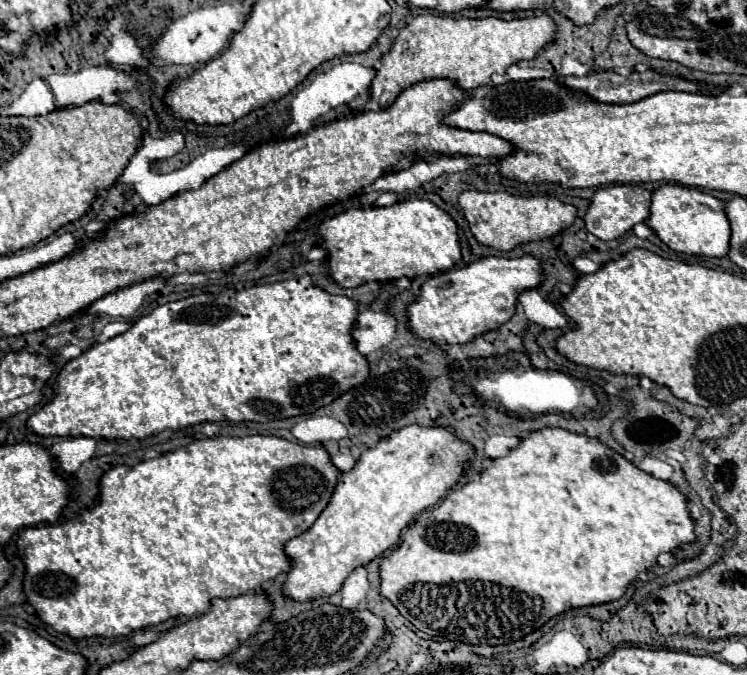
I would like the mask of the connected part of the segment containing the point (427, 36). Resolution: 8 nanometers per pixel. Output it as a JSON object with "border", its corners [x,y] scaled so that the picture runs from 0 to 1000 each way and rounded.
{"border":[[[734,21],[691,30],[653,27],[602,27],[602,24],[557,24],[535,44],[527,68],[511,83],[506,110],[498,121],[498,145],[509,148],[514,136],[533,142],[546,127],[576,119],[602,116],[621,133],[637,133],[656,121],[659,110],[675,110],[683,95],[712,89],[720,77],[742,59],[744,36]]]}

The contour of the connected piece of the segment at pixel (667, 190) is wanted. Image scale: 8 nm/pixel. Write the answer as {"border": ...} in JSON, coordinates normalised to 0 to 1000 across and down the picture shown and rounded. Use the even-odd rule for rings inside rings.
{"border":[[[889,273],[873,290],[867,335],[905,373],[934,379],[972,379],[977,370],[977,329],[969,314],[969,299],[934,279]]]}

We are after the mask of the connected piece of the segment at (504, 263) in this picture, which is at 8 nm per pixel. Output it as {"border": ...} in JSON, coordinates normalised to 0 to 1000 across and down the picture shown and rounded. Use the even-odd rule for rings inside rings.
{"border":[[[712,376],[699,382],[651,379],[621,397],[584,406],[562,427],[562,441],[546,453],[549,489],[584,510],[621,510],[683,474],[691,462],[696,433],[718,427],[726,409],[726,388]]]}

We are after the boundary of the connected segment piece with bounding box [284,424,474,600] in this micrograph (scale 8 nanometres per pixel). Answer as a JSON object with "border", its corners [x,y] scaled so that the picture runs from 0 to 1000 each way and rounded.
{"border":[[[549,628],[511,649],[501,664],[490,667],[482,676],[469,699],[461,699],[455,705],[452,720],[426,770],[407,791],[391,797],[383,806],[383,821],[391,830],[391,844],[380,862],[380,880],[391,883],[394,889],[415,889],[423,883],[450,880],[461,859],[474,847],[474,841],[493,836],[522,809],[530,809],[538,782],[544,782],[554,764],[578,753],[597,732],[597,726],[602,726],[616,711],[618,699],[632,690],[632,679],[632,658],[613,649],[608,634]]]}

